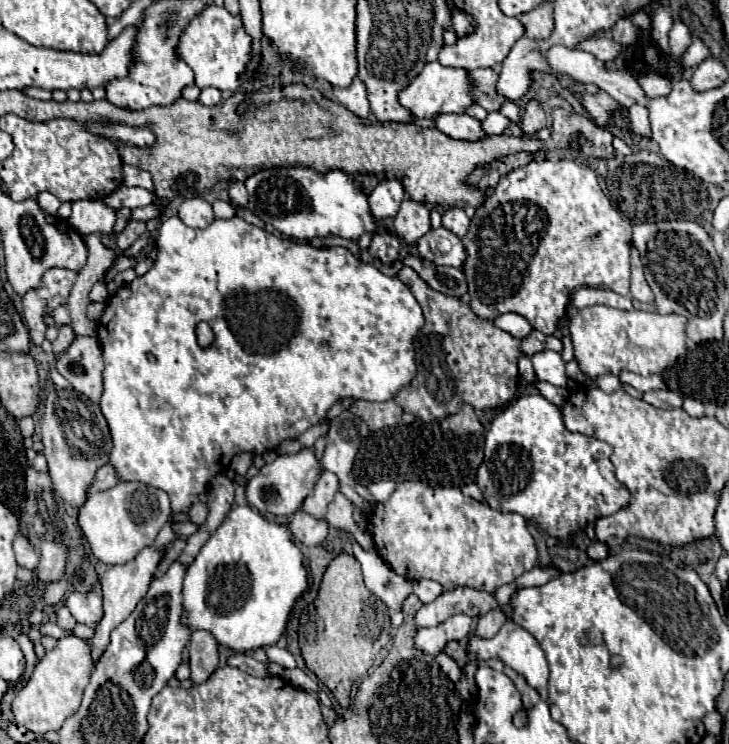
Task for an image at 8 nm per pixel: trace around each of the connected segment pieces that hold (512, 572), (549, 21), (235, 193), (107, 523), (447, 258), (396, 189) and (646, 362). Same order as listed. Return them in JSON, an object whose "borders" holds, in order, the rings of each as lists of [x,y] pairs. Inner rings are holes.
{"borders":[[[[402,481],[386,501],[376,503],[370,521],[376,537],[376,551],[394,573],[410,581],[434,579],[448,591],[462,585],[494,593],[498,587],[512,583],[518,575],[530,571],[538,563],[536,541],[528,533],[526,519],[522,515],[490,509],[488,505],[466,497],[456,487],[430,487],[420,481]]],[[[542,3],[536,9],[518,17],[526,29],[526,37],[530,39],[546,39],[554,29],[554,9],[552,3]]],[[[230,183],[230,199],[234,201],[236,207],[248,205],[248,193],[246,193],[244,183]]],[[[122,481],[112,489],[92,493],[84,507],[80,507],[78,523],[84,531],[86,541],[96,559],[106,565],[118,565],[132,561],[146,545],[152,545],[160,529],[170,519],[170,499],[162,489],[154,489],[150,485],[142,485],[138,481],[128,483]],[[130,501],[132,501],[132,517],[130,517]]],[[[430,229],[416,241],[416,251],[422,259],[446,267],[462,267],[466,261],[466,247],[462,239],[448,229]]],[[[386,179],[378,183],[378,187],[368,197],[370,209],[378,219],[394,217],[400,209],[402,199],[404,199],[404,187],[400,181],[394,181],[394,179]]],[[[592,305],[576,311],[570,317],[570,339],[574,345],[574,359],[578,361],[584,375],[590,379],[602,377],[602,375],[618,375],[620,371],[632,371],[638,375],[662,375],[668,367],[672,367],[680,357],[686,355],[686,317],[682,315],[662,315],[662,313],[650,313],[650,311],[620,311],[608,305]]]]}

